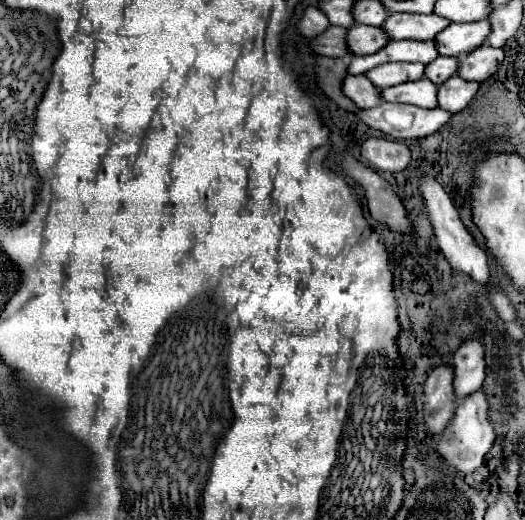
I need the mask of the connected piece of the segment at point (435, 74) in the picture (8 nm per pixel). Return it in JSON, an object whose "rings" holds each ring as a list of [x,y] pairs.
{"rings":[[[437,57],[429,65],[425,65],[425,77],[429,81],[433,81],[435,85],[441,85],[451,75],[455,75],[455,67],[457,67],[457,59],[455,57]]]}

